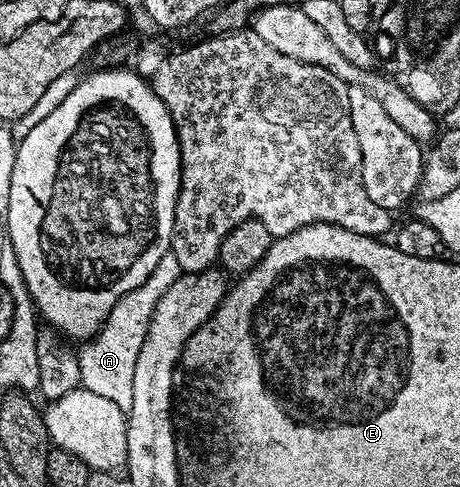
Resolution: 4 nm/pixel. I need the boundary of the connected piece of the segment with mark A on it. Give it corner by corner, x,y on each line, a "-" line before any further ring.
169,250
154,266
154,270
142,286
130,290
110,310
104,324
91,340
79,349
80,382
83,388
91,390
102,398
114,402
125,414
130,410
134,398
134,362
138,360
138,350
148,333
148,323
152,317
158,298
182,275
178,258

